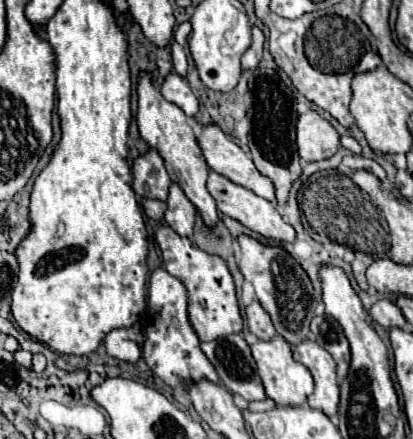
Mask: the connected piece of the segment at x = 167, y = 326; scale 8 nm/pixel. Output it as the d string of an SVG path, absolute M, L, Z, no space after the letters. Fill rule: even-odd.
M158 267L150 275L150 287L148 287L148 309L146 309L146 327L144 327L144 347L142 355L146 365L172 389L188 391L188 385L192 381L216 381L216 385L224 385L214 371L212 363L200 349L200 341L188 321L188 291L182 285L180 279L172 277L166 269Z

